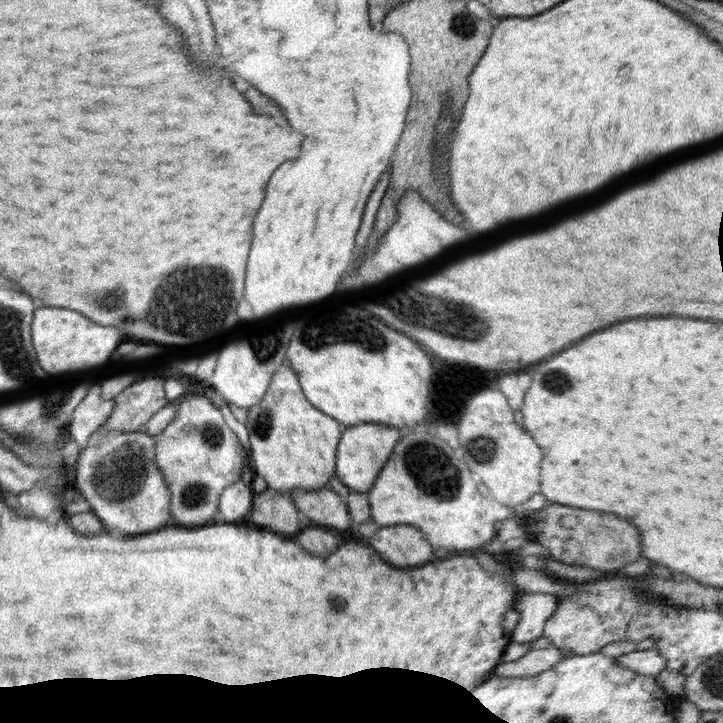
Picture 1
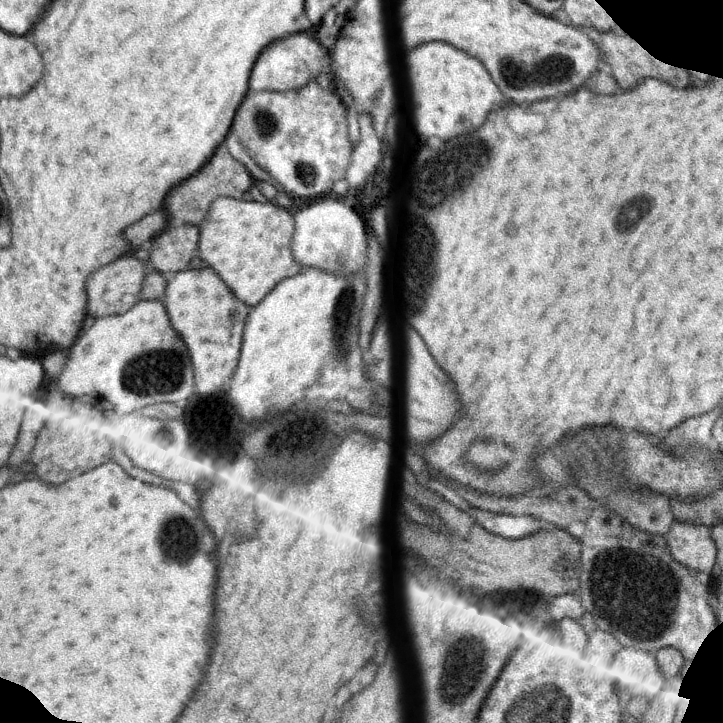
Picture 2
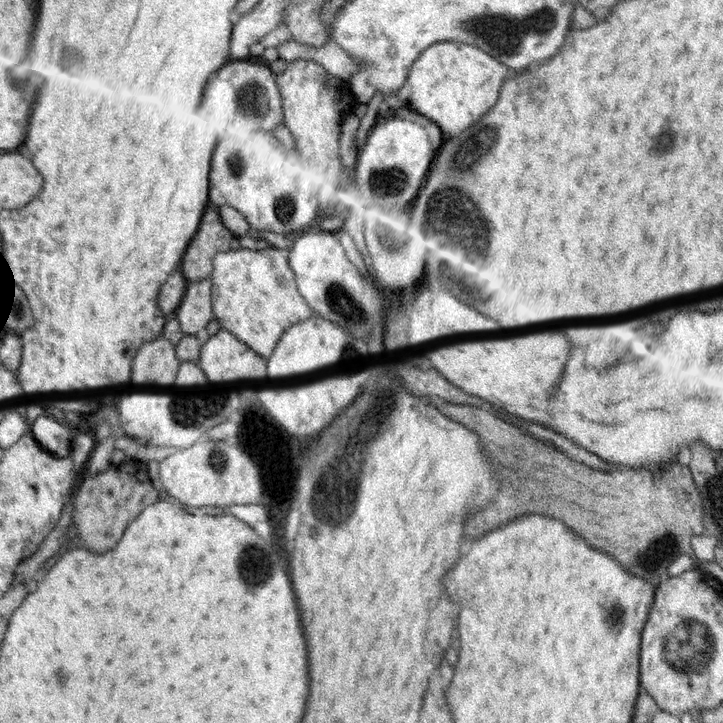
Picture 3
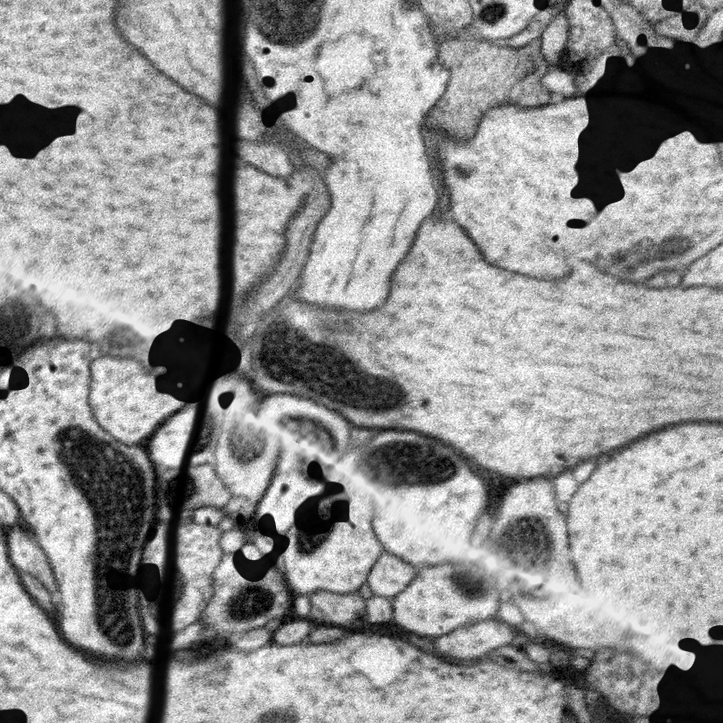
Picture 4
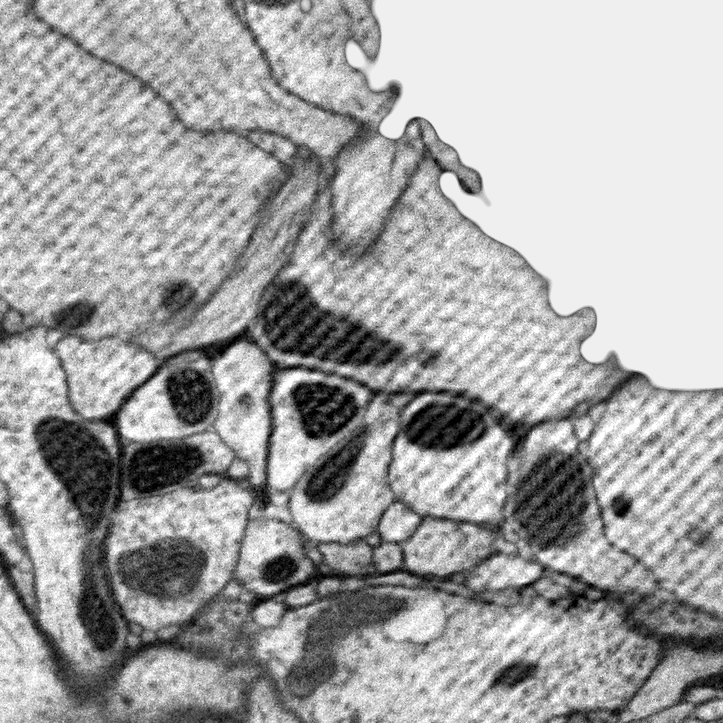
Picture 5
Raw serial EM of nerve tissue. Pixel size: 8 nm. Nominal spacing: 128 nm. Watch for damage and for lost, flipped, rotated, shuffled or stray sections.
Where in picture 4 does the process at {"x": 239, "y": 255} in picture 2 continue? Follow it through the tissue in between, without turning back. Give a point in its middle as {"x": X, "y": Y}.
{"x": 331, "y": 550}

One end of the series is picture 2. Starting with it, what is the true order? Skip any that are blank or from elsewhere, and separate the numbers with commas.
2, 3, 1, 4, 5

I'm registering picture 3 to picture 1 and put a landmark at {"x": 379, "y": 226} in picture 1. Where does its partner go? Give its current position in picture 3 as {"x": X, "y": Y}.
{"x": 499, "y": 425}

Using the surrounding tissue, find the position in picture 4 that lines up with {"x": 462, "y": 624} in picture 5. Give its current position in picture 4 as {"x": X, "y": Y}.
{"x": 444, "y": 677}

